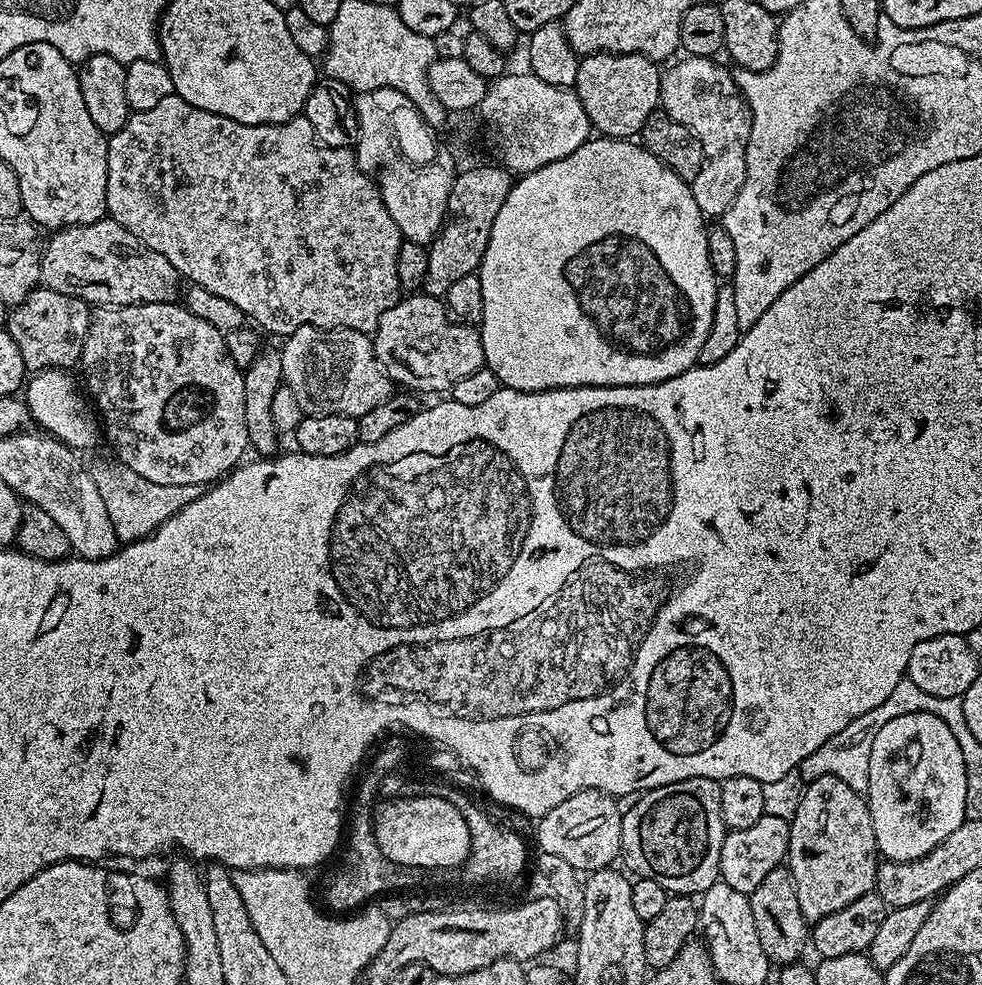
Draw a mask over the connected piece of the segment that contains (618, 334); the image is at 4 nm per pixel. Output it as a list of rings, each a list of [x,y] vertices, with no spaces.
[[[590,138],[574,154],[562,158],[558,162],[550,162],[542,166],[537,172],[529,172],[521,175],[515,181],[506,198],[502,202],[502,210],[498,210],[498,218],[494,218],[494,226],[490,230],[490,242],[484,251],[484,257],[478,269],[478,275],[482,282],[482,314],[478,321],[478,331],[482,338],[482,350],[484,351],[485,365],[500,379],[501,385],[513,388],[519,392],[546,392],[549,388],[614,388],[617,386],[635,386],[637,384],[661,384],[663,380],[674,378],[685,372],[687,368],[693,367],[700,359],[702,342],[706,342],[706,334],[710,334],[710,326],[714,320],[714,306],[716,305],[716,289],[718,279],[716,272],[712,269],[712,256],[708,253],[708,228],[706,217],[702,210],[698,210],[698,202],[694,202],[692,185],[689,181],[678,178],[674,170],[670,170],[654,154],[650,154],[647,148],[628,138]]]

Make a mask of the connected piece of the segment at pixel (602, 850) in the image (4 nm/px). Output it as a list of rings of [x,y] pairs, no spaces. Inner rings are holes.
[[[581,790],[578,794],[566,798],[566,802],[558,802],[554,810],[539,817],[537,824],[540,825],[536,828],[537,849],[570,862],[570,866],[574,866],[581,874],[591,874],[599,868],[615,865],[617,863],[615,860],[618,860],[620,856],[620,835],[622,834],[622,822],[620,821],[622,808],[616,804],[619,804],[617,797],[598,790]]]

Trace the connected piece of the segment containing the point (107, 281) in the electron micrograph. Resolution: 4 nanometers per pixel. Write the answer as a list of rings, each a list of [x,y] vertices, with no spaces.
[[[105,218],[93,224],[77,224],[49,236],[52,237],[43,241],[40,253],[40,284],[45,288],[74,294],[89,306],[101,308],[170,304],[181,295],[180,272],[158,250],[150,250],[116,220]]]

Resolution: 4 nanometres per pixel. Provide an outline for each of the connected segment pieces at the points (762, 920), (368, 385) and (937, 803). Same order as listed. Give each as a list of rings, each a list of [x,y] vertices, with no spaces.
[[[781,866],[770,870],[758,890],[748,896],[750,910],[754,910],[754,926],[758,926],[758,942],[762,942],[762,950],[766,950],[769,961],[773,965],[783,966],[795,964],[810,944],[810,924],[802,914],[802,906],[798,906],[798,894],[794,890],[794,878],[787,867]]]
[[[307,324],[283,341],[283,383],[294,390],[305,416],[342,414],[360,417],[394,394],[392,379],[376,361],[372,336],[349,328],[315,328]]]
[[[929,712],[890,718],[890,722],[874,734],[866,799],[876,835],[876,851],[885,861],[897,864],[917,860],[950,838],[950,834],[954,834],[966,819],[966,762],[958,738],[950,734],[950,726]]]

